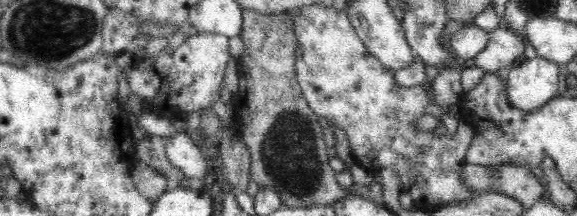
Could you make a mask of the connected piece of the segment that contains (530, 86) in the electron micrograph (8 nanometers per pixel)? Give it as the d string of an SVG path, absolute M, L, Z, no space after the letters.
M536 57L513 68L507 76L507 99L525 113L545 107L559 95L559 63Z

